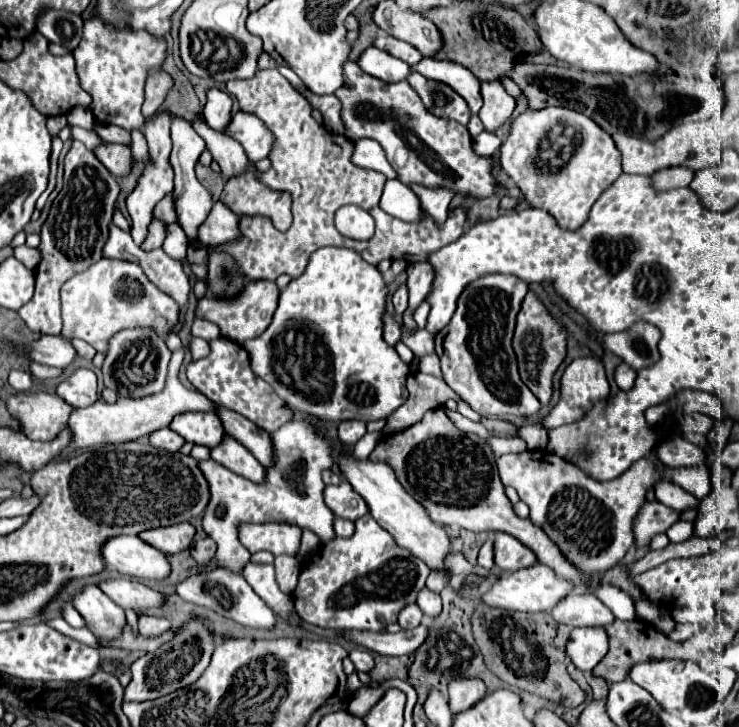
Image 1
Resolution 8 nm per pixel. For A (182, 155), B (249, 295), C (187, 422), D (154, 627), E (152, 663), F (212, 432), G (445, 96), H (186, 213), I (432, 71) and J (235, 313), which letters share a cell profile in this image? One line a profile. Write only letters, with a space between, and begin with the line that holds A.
A H
B J
C F
D
E
G
I

